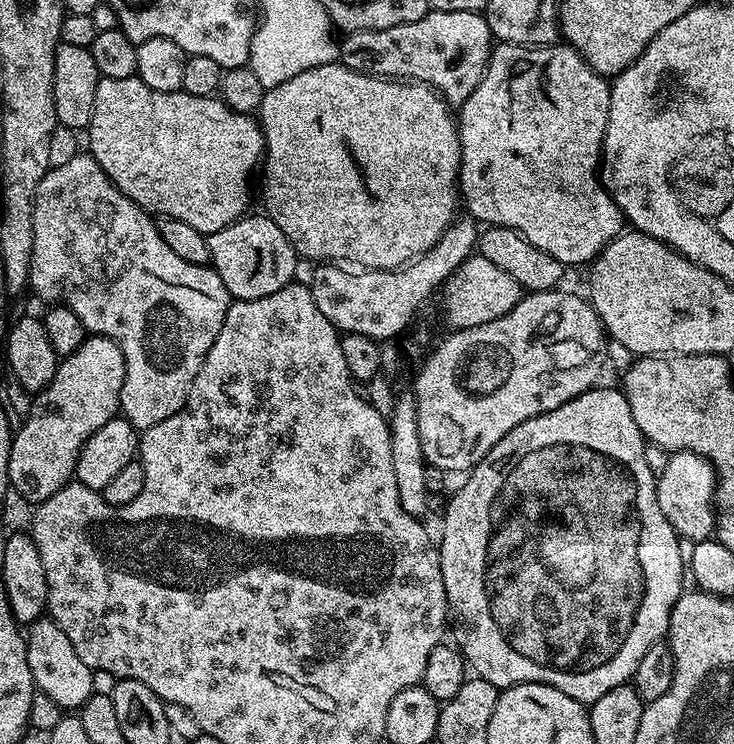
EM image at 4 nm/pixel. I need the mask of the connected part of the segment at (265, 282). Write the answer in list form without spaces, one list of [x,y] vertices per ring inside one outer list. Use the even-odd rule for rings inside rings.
[[[245,215],[235,220],[230,226],[211,233],[208,236],[210,250],[210,267],[222,278],[222,286],[226,286],[229,297],[237,300],[253,300],[266,298],[266,294],[274,294],[274,290],[282,290],[293,283],[298,257],[292,244],[278,230],[274,221],[267,215]]]

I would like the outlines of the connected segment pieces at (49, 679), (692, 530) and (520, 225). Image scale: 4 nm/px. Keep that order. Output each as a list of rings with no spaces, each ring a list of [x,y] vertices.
[[[41,618],[31,625],[26,632],[26,662],[30,662],[30,674],[33,685],[39,691],[50,694],[62,710],[78,710],[94,695],[92,676],[94,670],[78,658],[74,642],[66,638],[66,630],[50,618]]]
[[[693,452],[671,453],[664,471],[657,475],[656,497],[662,516],[674,526],[681,539],[692,543],[715,533],[716,472],[708,460]]]
[[[557,42],[554,44],[546,44],[543,46],[525,46],[523,44],[501,44],[497,43],[492,49],[492,55],[488,58],[488,65],[486,70],[482,74],[482,82],[478,82],[478,86],[474,90],[474,94],[470,94],[470,98],[466,98],[466,102],[459,105],[458,108],[458,127],[460,129],[460,174],[458,177],[458,192],[462,197],[462,204],[466,207],[467,215],[471,216],[473,220],[479,222],[484,226],[491,226],[494,228],[509,228],[514,230],[518,234],[522,234],[522,238],[526,238],[526,242],[530,242],[534,246],[538,246],[538,250],[542,250],[546,254],[550,254],[558,263],[565,266],[571,266],[571,264],[584,264],[595,260],[596,256],[602,251],[608,243],[616,236],[620,235],[622,229],[625,227],[626,221],[624,215],[620,213],[620,207],[612,200],[612,193],[608,191],[607,187],[596,177],[596,168],[601,167],[602,153],[604,151],[604,135],[606,134],[606,126],[608,125],[608,115],[610,114],[610,84],[603,76],[599,76],[594,69],[592,69],[588,63],[576,53],[576,49],[571,48],[566,42]]]

